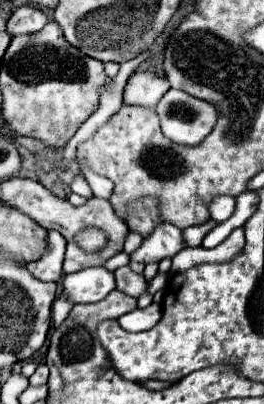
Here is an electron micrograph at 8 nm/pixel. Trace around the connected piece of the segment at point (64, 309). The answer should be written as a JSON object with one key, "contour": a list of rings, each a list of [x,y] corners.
{"contour":[[[61,293],[61,295],[53,301],[53,327],[61,325],[61,321],[67,317],[67,313],[71,311],[71,307],[73,307],[73,303],[71,303],[71,299],[65,297],[65,293]]]}

